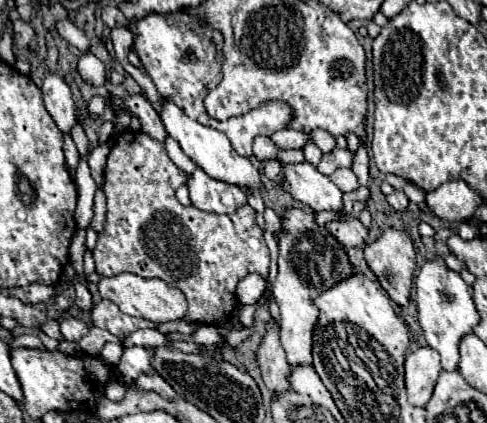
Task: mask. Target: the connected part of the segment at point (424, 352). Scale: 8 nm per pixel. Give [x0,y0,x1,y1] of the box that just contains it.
[405,346,441,406]

